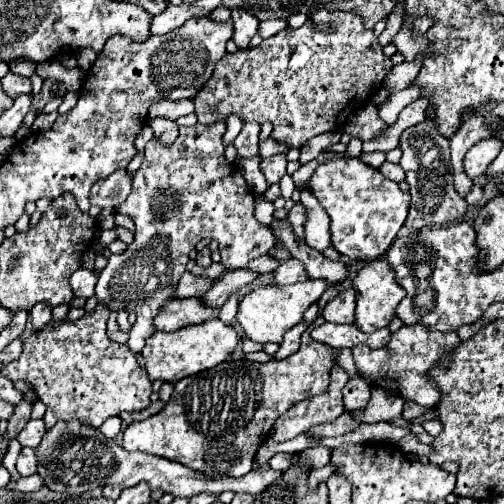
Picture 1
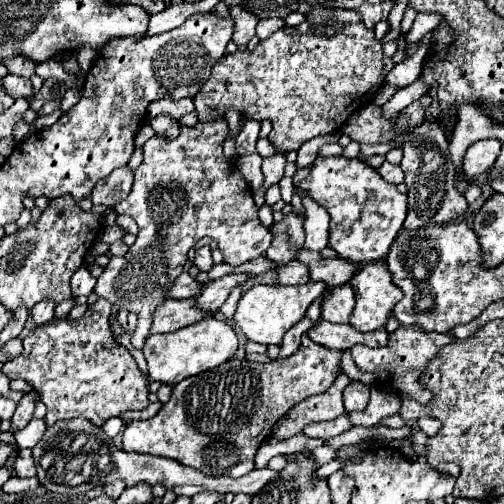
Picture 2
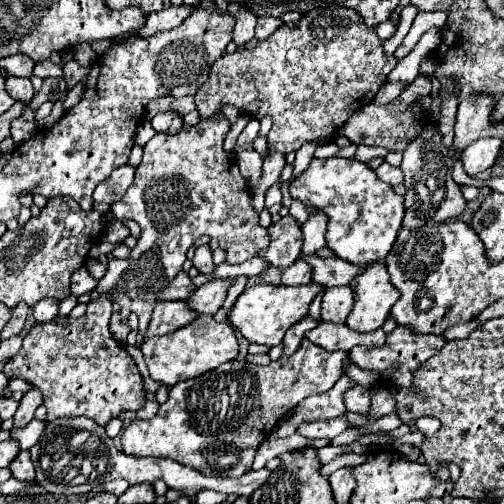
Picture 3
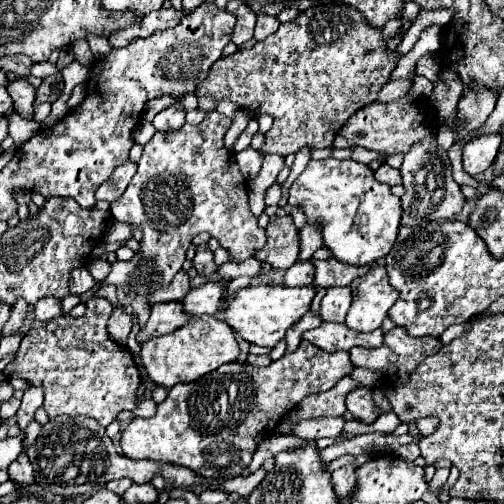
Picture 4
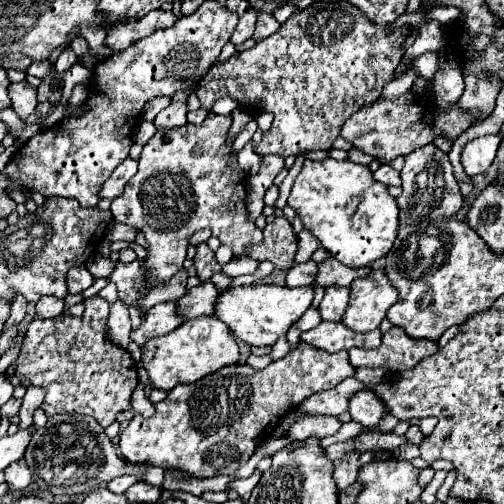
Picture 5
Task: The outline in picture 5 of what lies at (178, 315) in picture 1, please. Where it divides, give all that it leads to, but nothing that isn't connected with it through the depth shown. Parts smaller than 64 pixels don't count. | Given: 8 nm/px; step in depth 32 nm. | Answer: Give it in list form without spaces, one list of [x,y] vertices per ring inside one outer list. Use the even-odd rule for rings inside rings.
[[[162,302],[148,310],[148,316],[142,324],[130,332],[130,340],[138,346],[144,346],[150,338],[168,334],[176,330],[184,320],[176,320],[176,302]]]

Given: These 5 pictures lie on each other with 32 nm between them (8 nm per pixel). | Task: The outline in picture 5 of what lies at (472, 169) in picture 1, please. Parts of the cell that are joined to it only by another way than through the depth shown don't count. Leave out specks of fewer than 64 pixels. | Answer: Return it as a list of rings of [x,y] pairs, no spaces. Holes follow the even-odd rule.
[[[480,136],[470,140],[462,150],[462,166],[468,176],[482,174],[490,168],[496,150],[500,144],[500,136]]]

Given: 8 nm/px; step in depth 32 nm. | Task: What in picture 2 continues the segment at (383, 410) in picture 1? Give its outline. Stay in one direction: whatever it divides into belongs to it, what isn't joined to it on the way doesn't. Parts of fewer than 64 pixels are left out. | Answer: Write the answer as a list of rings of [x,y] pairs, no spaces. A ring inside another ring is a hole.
[[[372,384],[372,398],[368,408],[364,412],[352,412],[348,414],[348,418],[354,426],[374,426],[382,418],[398,414],[398,410],[400,410],[400,400],[396,396],[390,398],[390,392],[386,388]]]

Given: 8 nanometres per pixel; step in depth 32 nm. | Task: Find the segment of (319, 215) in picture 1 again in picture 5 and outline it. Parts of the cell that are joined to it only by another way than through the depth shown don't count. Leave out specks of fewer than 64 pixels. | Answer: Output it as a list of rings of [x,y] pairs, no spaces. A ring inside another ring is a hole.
[[[300,232],[298,234],[298,250],[296,250],[296,256],[294,256],[294,264],[302,264],[302,262],[308,262],[310,256],[320,248],[320,242],[310,234],[310,232]]]

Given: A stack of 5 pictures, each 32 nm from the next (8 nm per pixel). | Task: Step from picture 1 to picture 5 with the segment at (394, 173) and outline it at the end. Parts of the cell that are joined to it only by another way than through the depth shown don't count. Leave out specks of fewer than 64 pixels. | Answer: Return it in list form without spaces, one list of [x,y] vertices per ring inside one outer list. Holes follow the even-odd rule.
[[[382,164],[376,172],[374,172],[374,178],[386,186],[400,186],[400,172],[396,172],[392,166],[388,164]]]

